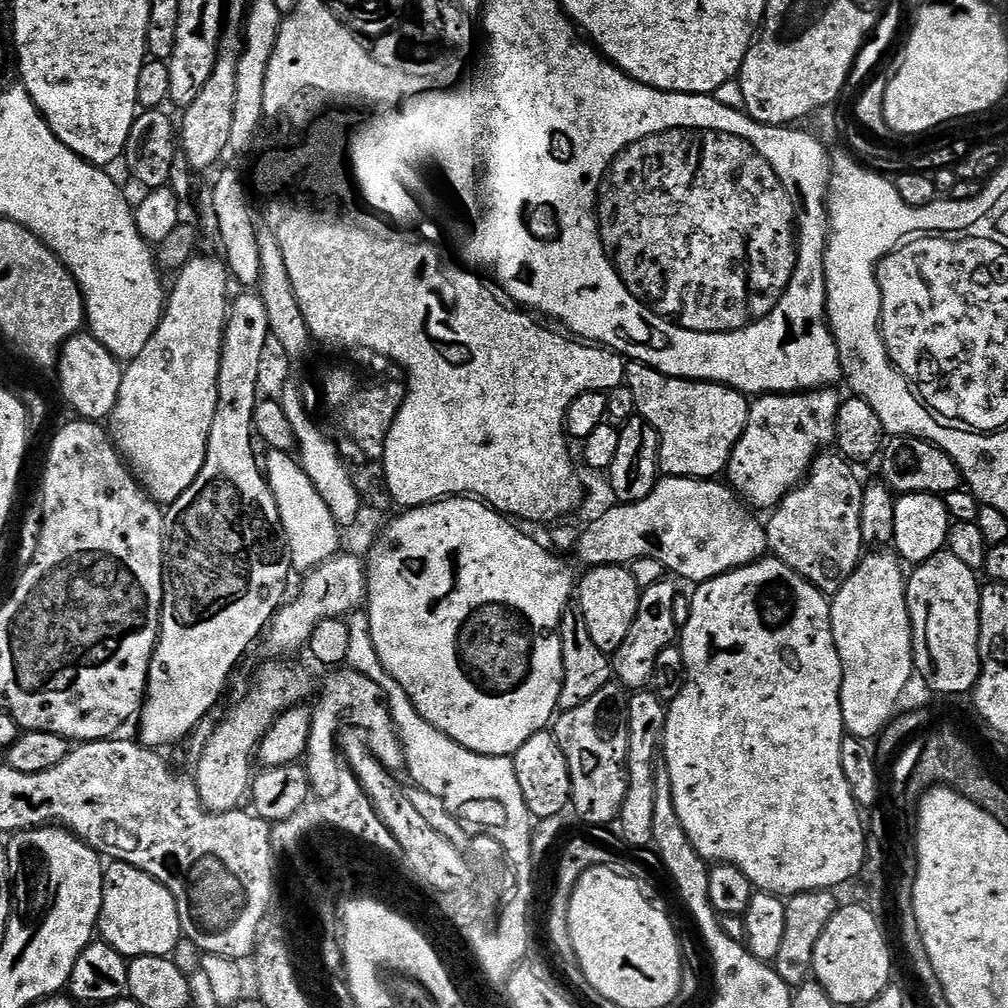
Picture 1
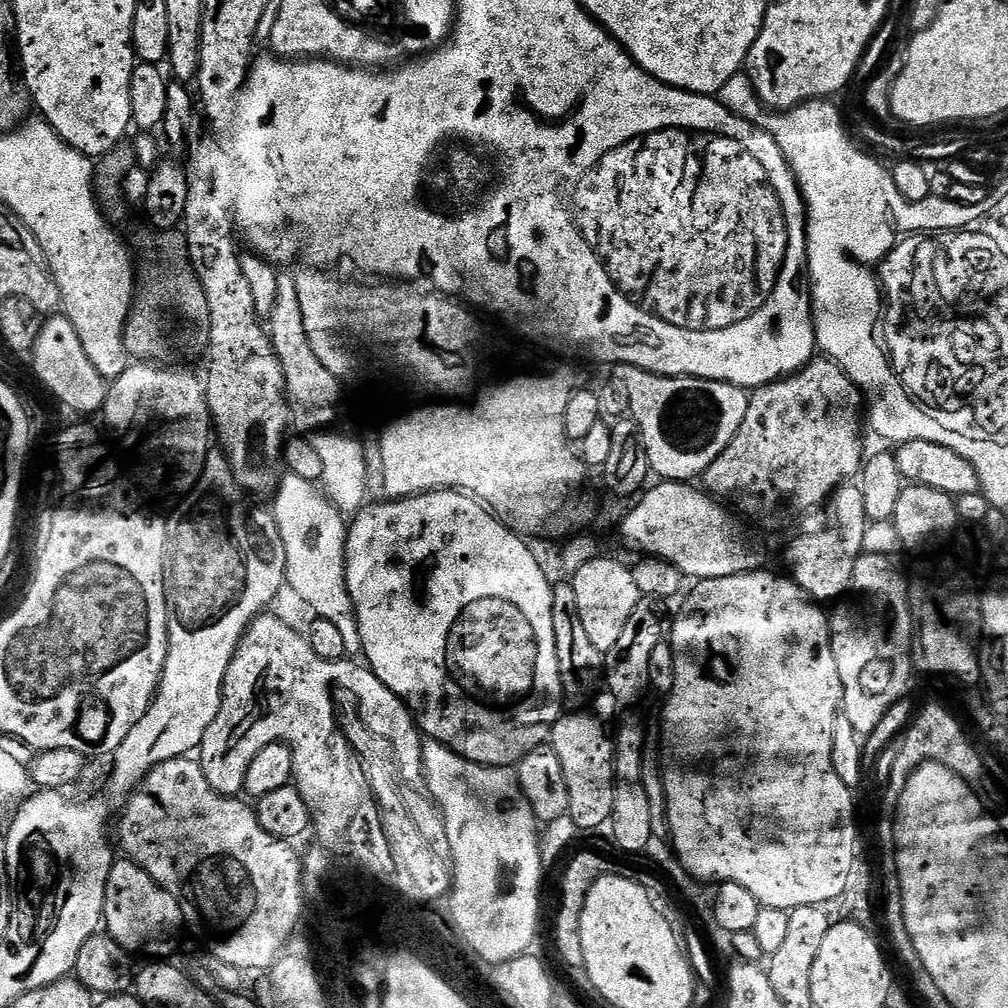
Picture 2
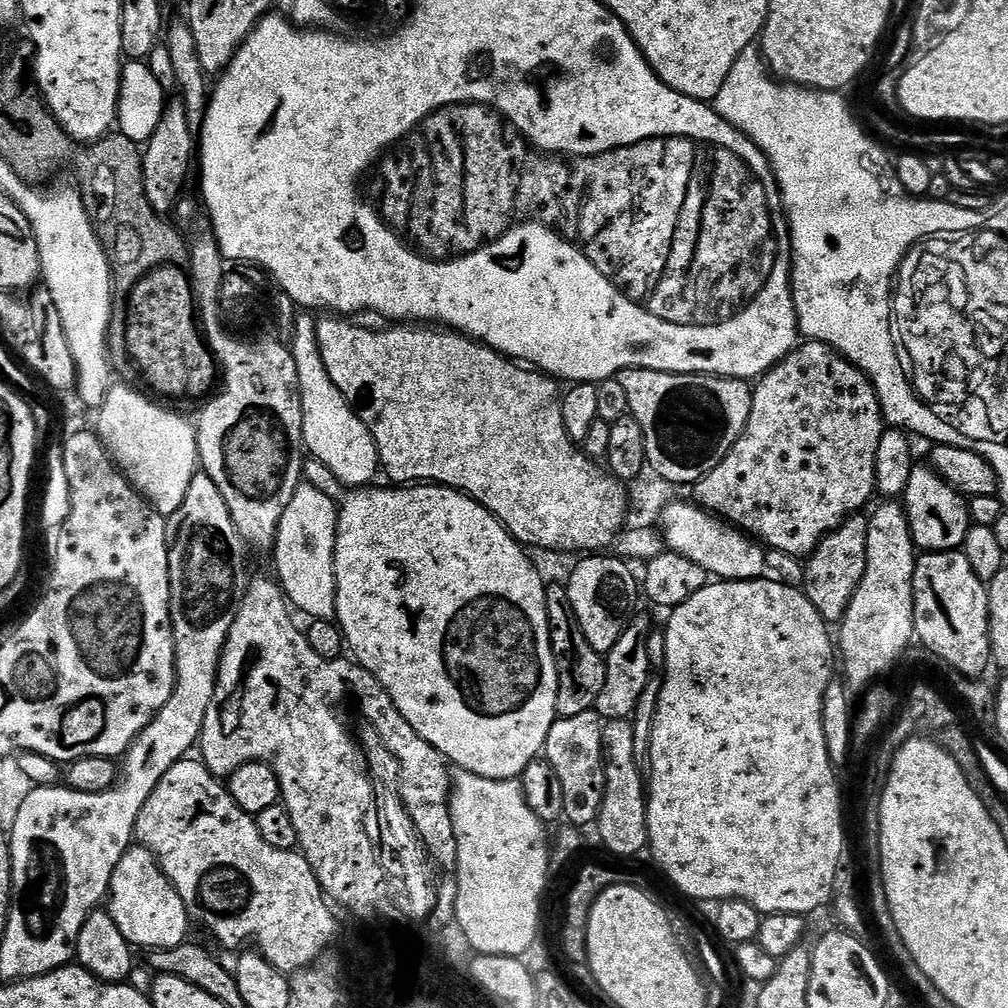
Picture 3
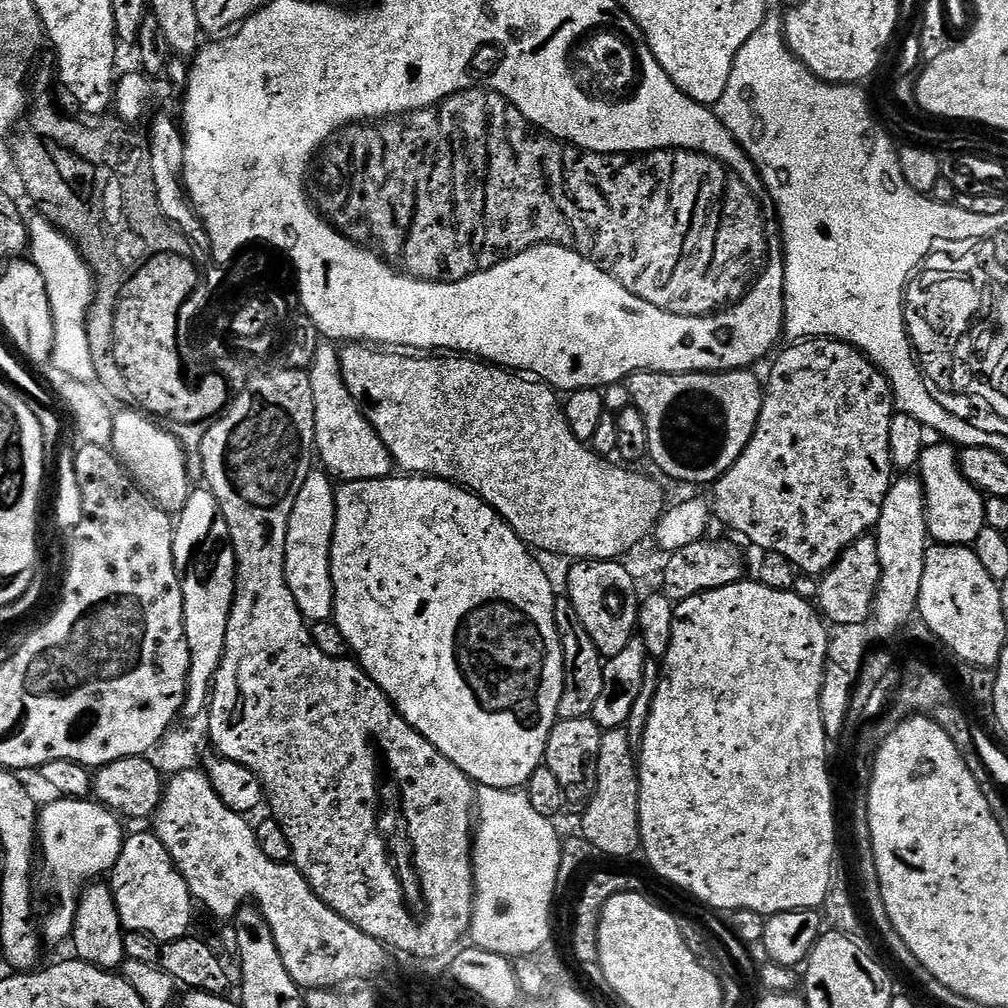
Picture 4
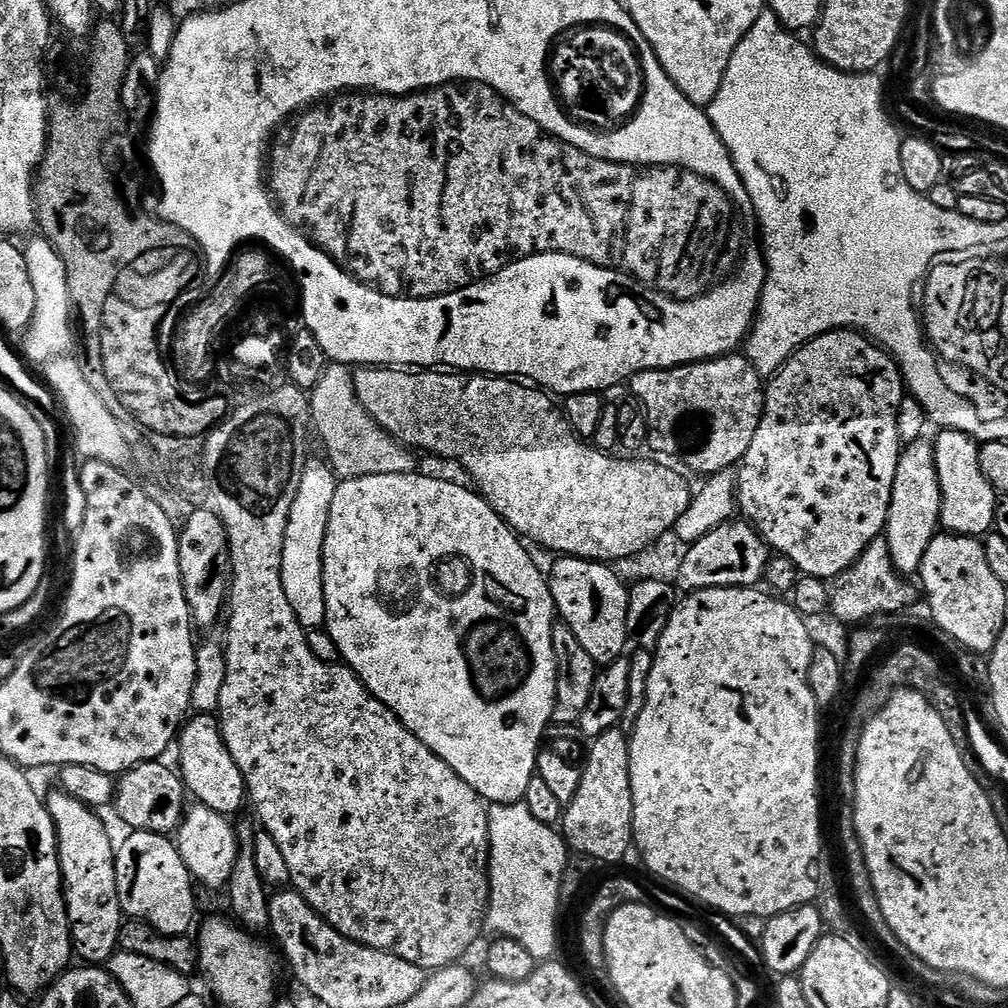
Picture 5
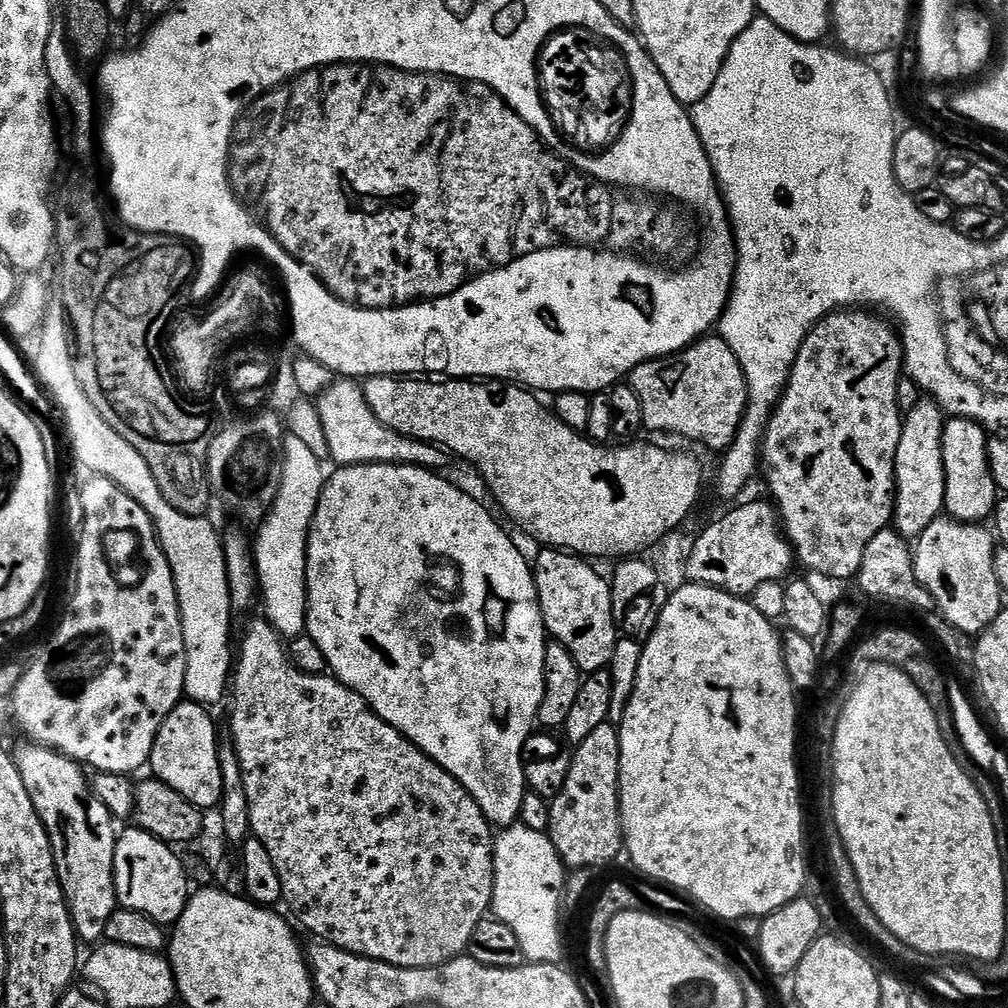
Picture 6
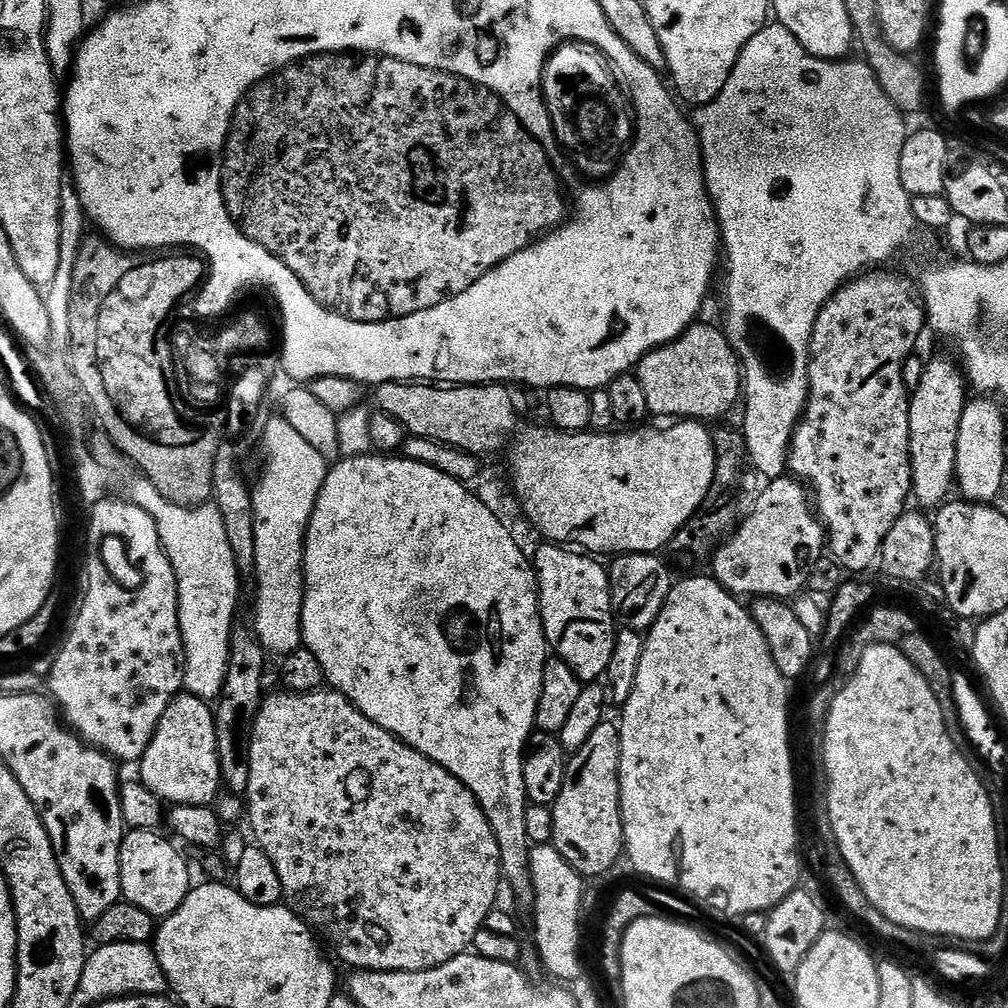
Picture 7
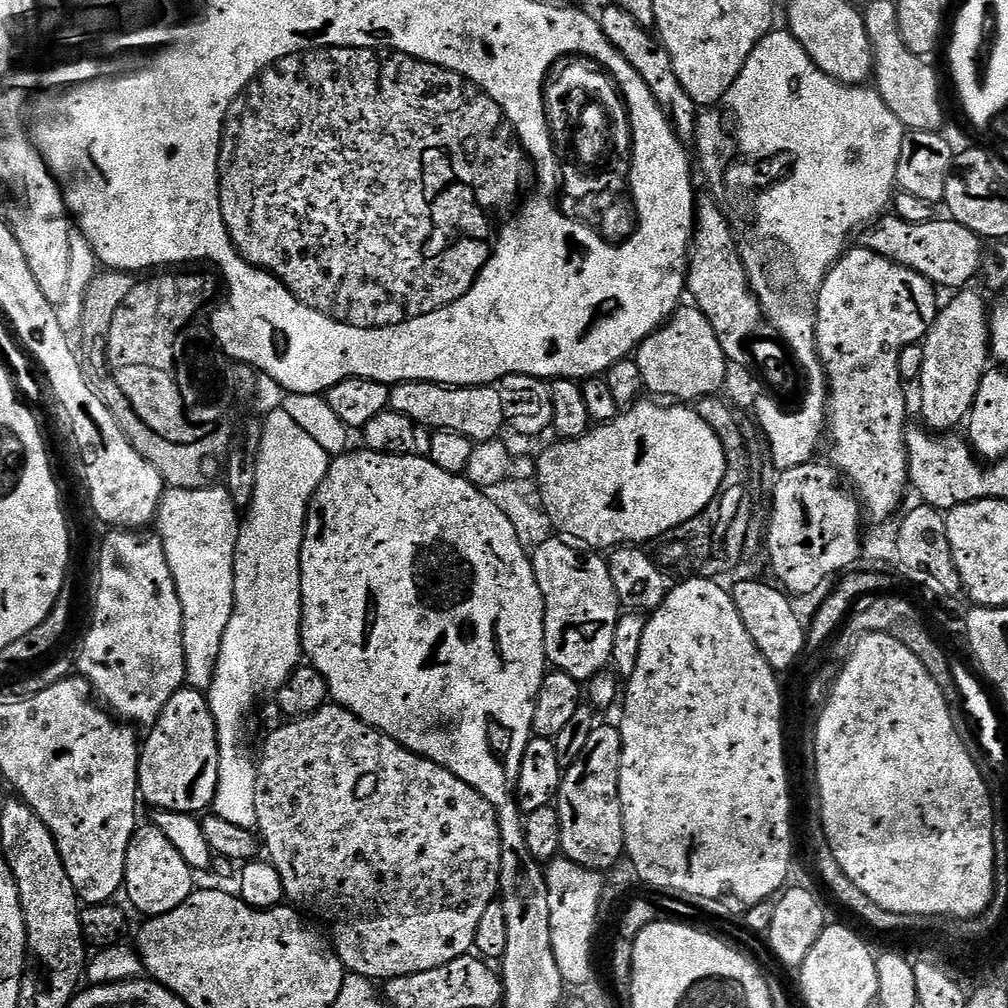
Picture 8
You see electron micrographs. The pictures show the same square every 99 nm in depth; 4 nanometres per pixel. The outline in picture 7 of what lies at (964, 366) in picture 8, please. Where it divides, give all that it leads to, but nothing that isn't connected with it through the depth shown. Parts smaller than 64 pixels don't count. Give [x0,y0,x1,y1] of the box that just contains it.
[908,360,966,509]

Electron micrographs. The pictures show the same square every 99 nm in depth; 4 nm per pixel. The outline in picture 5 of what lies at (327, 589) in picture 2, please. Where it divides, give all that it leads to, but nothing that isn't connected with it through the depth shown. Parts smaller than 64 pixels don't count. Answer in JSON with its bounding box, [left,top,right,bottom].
[282,459,338,630]

